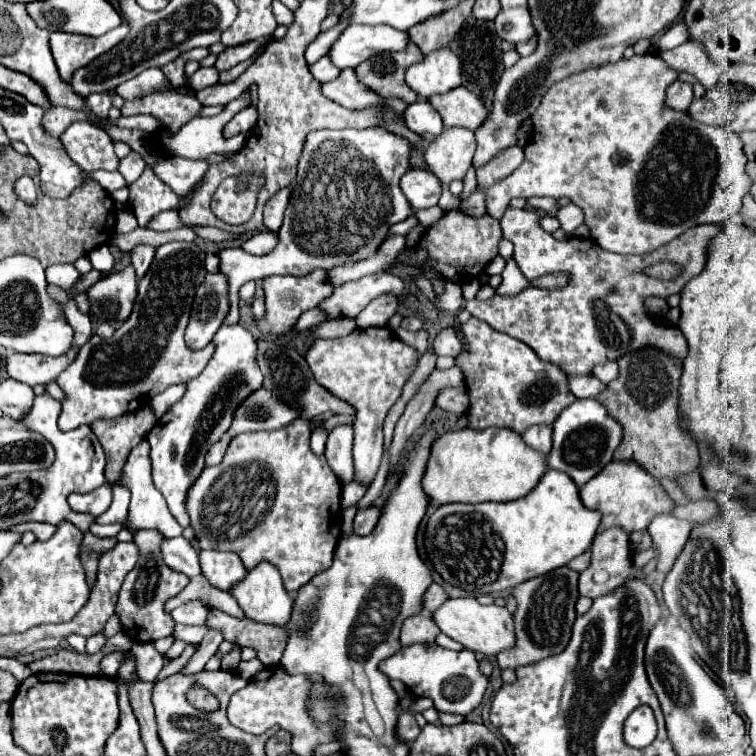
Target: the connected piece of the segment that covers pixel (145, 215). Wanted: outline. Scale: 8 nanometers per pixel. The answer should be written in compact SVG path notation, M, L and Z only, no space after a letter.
M145 167L143 175L129 185L129 191L131 193L127 207L133 209L141 229L147 229L157 213L167 209L179 209L179 201L171 201L169 185L165 185L149 167Z

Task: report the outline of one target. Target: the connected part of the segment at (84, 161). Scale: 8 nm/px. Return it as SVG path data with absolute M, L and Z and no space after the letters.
M71 123L65 133L61 133L61 141L69 157L85 171L119 169L119 157L113 151L113 141L109 141L109 135L93 123Z

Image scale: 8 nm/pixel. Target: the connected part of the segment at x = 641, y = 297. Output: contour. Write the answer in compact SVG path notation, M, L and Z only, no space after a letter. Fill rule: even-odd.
M511 207L501 217L503 237L515 245L513 257L521 273L525 277L541 277L553 271L569 271L573 275L571 285L561 291L527 287L511 297L495 295L489 301L467 301L465 309L473 317L523 341L543 361L553 365L557 363L557 367L569 377L591 375L595 365L617 361L637 349L661 349L673 359L685 359L687 341L681 329L669 325L665 319L653 317L645 305L645 297L667 299L673 293L681 293L681 289L705 269L709 245L723 225L699 225L649 255L621 257L601 249L591 237L557 241L553 235L545 233L537 221L539 217L533 211ZM663 261L675 263L681 267L681 273L675 279L657 279L643 273L643 269ZM545 303L551 303L551 311Z

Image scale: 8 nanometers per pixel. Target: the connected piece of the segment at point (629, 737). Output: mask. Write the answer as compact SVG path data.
M637 707L625 721L623 737L629 747L647 747L657 735L657 723L649 707Z

